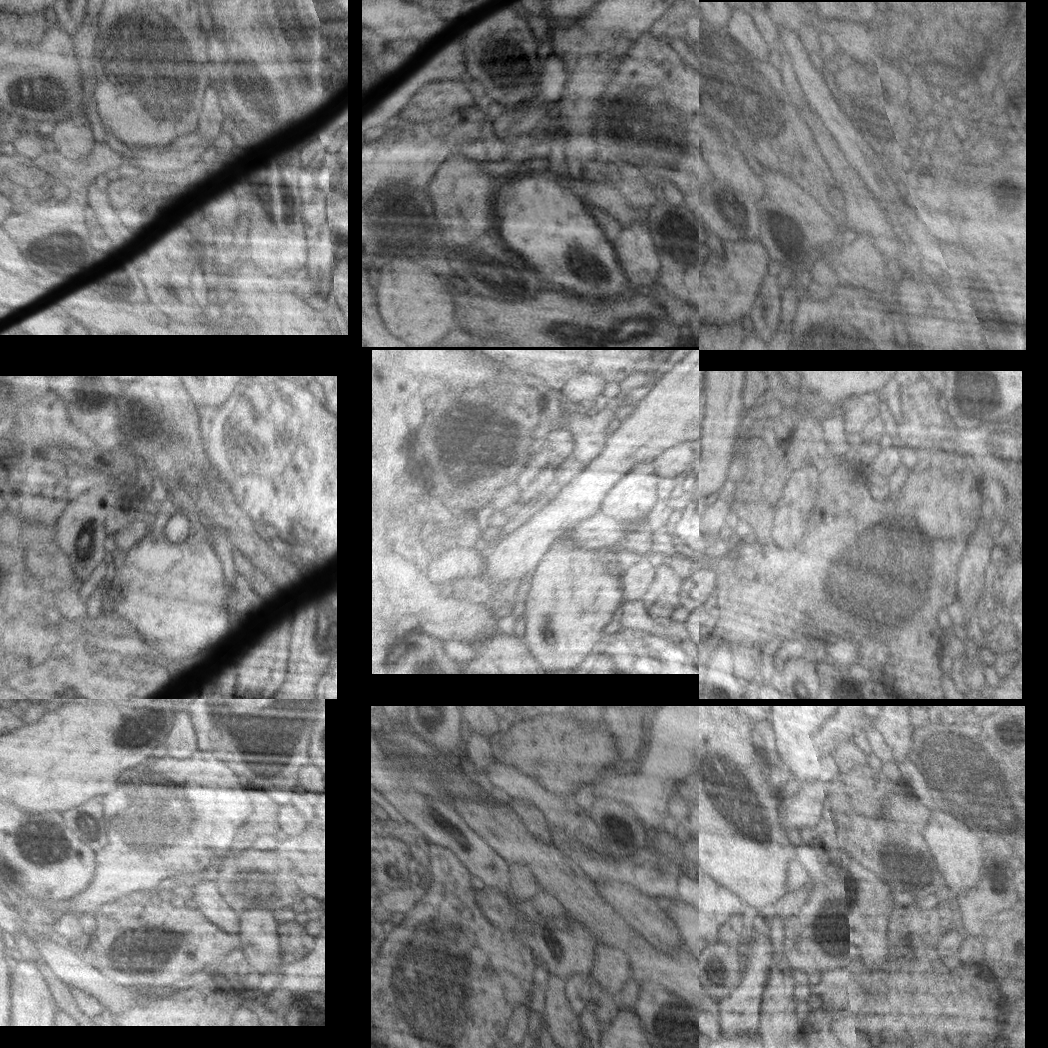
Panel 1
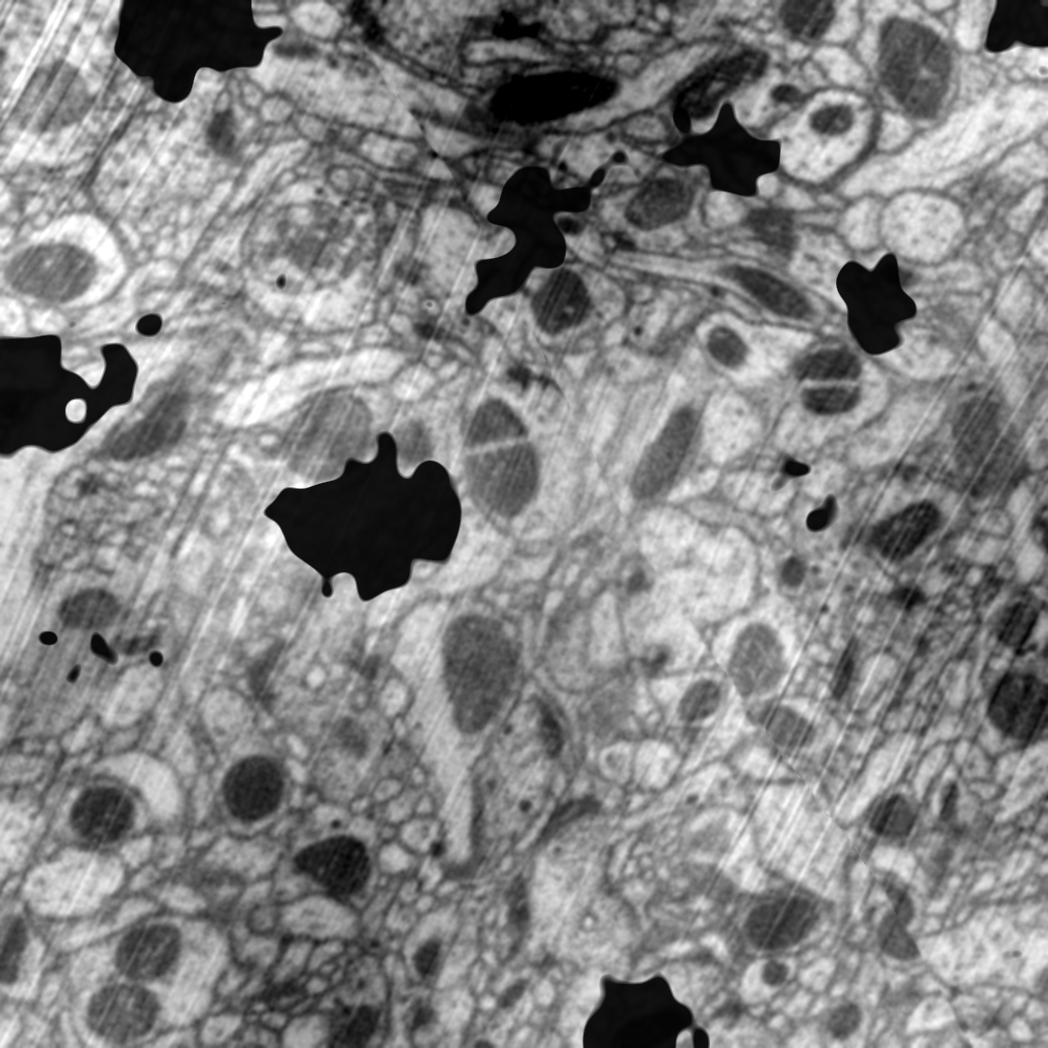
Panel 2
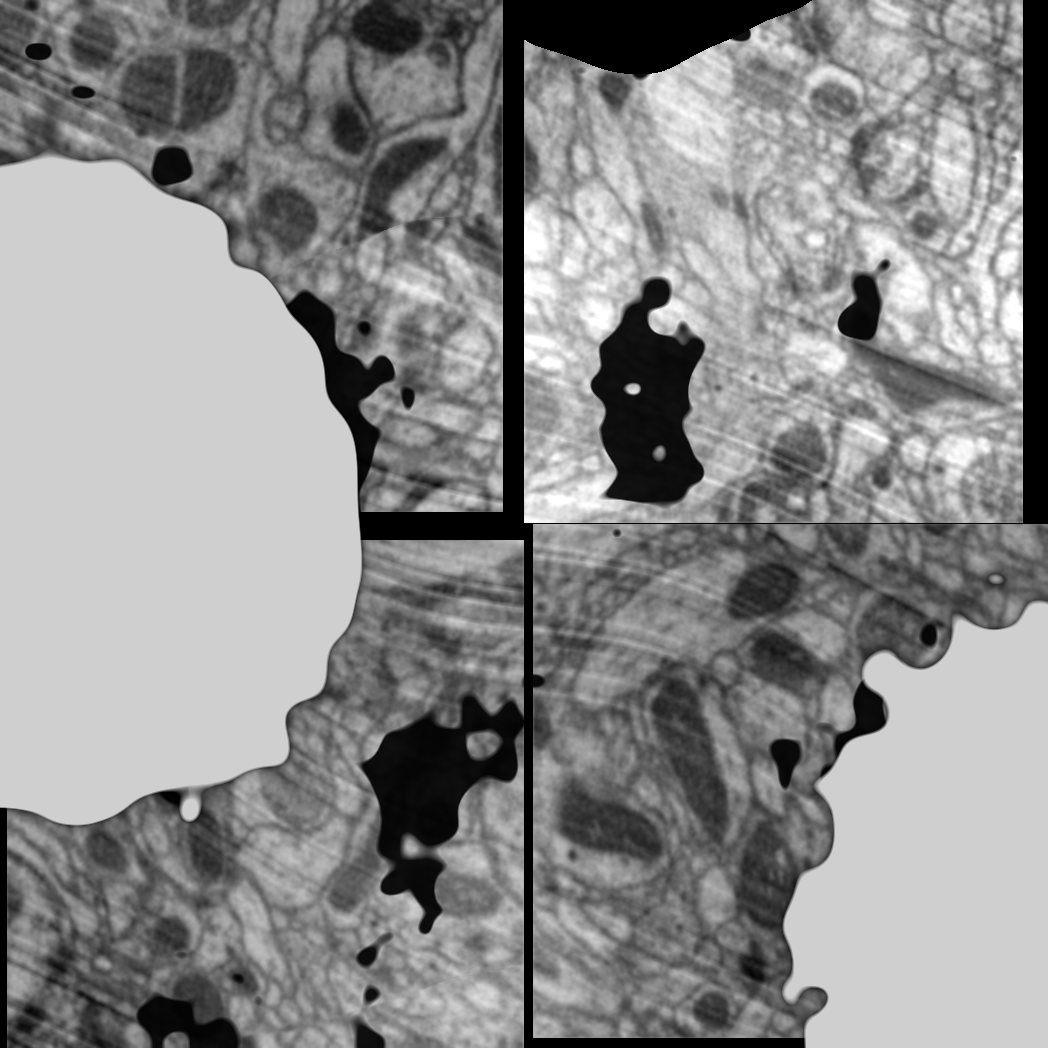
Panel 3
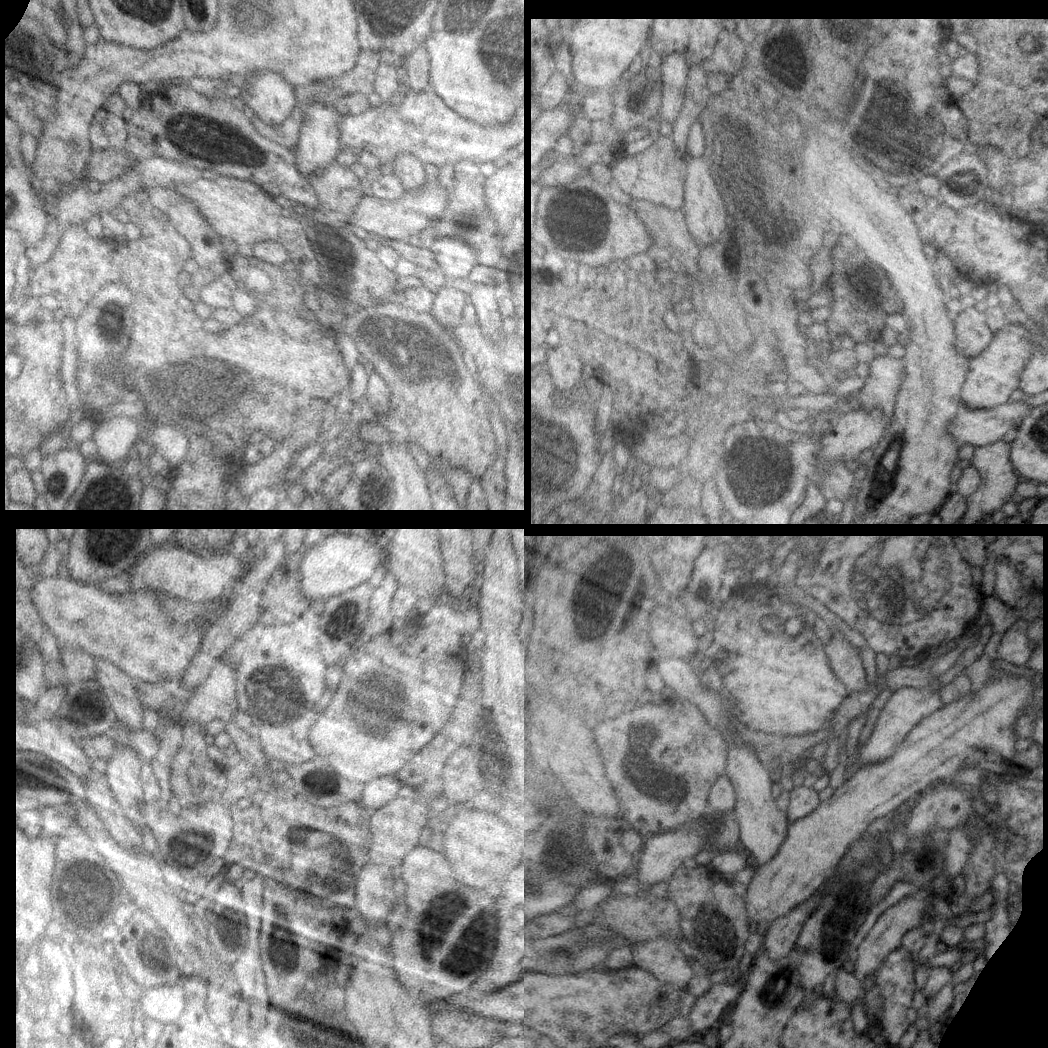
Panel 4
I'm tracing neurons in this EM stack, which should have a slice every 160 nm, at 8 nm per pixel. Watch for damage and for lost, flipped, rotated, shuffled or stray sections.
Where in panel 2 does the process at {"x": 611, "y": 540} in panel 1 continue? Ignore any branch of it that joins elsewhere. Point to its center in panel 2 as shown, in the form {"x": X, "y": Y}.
{"x": 47, "y": 320}

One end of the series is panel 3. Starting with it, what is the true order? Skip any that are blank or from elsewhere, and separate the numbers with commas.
3, 2, 4, 1

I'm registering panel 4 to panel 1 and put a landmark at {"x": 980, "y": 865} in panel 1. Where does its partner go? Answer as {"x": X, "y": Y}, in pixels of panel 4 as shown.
{"x": 725, "y": 256}

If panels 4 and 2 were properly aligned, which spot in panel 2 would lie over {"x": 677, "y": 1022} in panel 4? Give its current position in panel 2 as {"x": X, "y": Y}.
{"x": 766, "y": 183}

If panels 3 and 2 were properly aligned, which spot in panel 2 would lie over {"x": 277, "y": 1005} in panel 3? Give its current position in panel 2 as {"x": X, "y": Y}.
{"x": 912, "y": 767}

